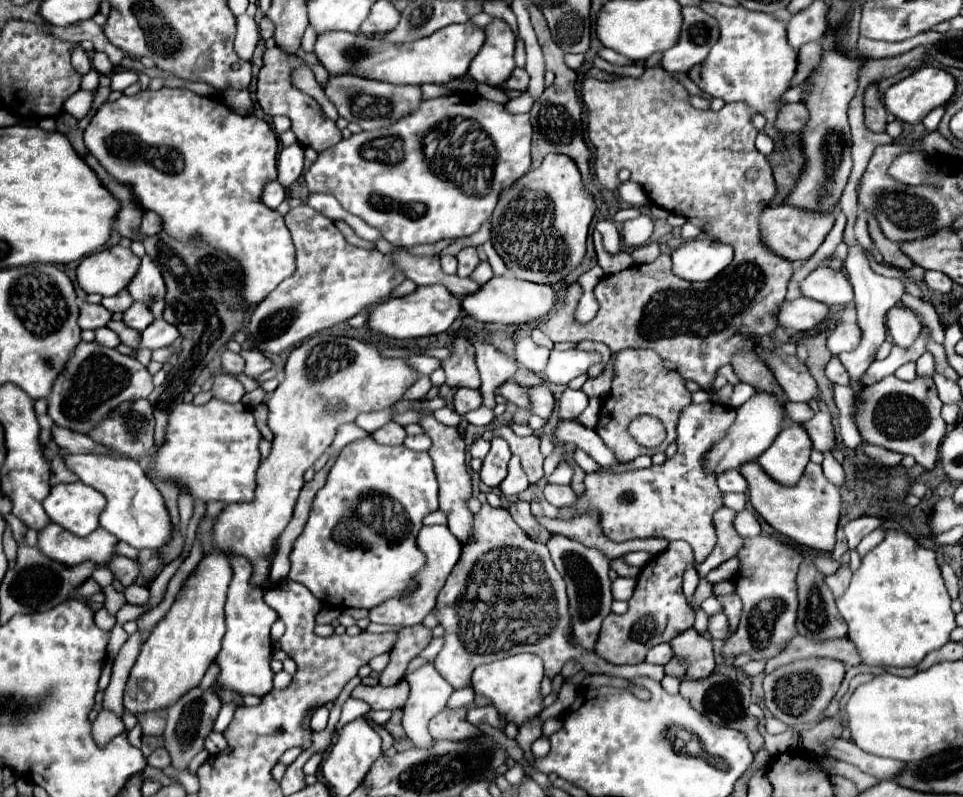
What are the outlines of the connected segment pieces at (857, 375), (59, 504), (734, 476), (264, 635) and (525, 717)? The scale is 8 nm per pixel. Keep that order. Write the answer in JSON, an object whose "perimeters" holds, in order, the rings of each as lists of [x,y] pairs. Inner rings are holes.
{"perimeters":[[[[848,244],[848,258],[844,262],[844,268],[848,270],[848,280],[852,282],[854,286],[854,302],[856,302],[856,312],[858,312],[858,326],[862,330],[862,340],[860,344],[852,350],[852,352],[843,352],[838,356],[840,362],[844,364],[844,368],[848,370],[850,374],[850,388],[854,390],[854,404],[852,404],[852,418],[856,422],[858,418],[858,412],[860,412],[860,394],[864,390],[864,382],[862,382],[862,376],[864,372],[868,370],[868,366],[874,362],[874,356],[876,356],[876,350],[882,346],[884,338],[886,338],[886,326],[884,326],[884,320],[886,320],[886,312],[900,300],[900,296],[904,294],[904,284],[896,278],[884,278],[880,274],[876,274],[870,264],[868,264],[868,258],[864,254],[864,248],[858,246],[858,244]]],[[[82,482],[52,486],[44,500],[44,510],[52,522],[76,536],[88,536],[100,526],[100,510],[104,506],[106,498]]],[[[728,470],[718,478],[718,488],[722,492],[746,492],[746,480],[738,470]]],[[[232,556],[232,568],[234,578],[230,582],[226,600],[226,636],[222,640],[222,650],[216,656],[220,666],[216,684],[240,694],[264,696],[272,690],[274,672],[270,670],[270,626],[276,622],[278,614],[262,600],[262,588],[252,588],[248,584],[252,574],[250,562],[246,558]]],[[[518,654],[518,656],[510,656],[492,664],[478,666],[472,674],[472,688],[478,696],[488,698],[490,704],[498,710],[498,714],[506,716],[504,720],[508,724],[522,726],[524,722],[532,720],[544,709],[543,698],[540,694],[543,678],[543,662],[540,658],[536,658],[536,654]]]]}

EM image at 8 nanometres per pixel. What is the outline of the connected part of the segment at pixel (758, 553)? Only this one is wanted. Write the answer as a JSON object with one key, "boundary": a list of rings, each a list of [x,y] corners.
{"boundary":[[[768,536],[746,538],[738,556],[742,560],[742,566],[734,582],[738,586],[736,594],[744,602],[744,610],[738,630],[726,640],[722,652],[724,656],[738,656],[742,652],[748,652],[754,660],[768,660],[776,656],[796,634],[796,572],[802,556],[796,546],[782,544],[776,538]]]}

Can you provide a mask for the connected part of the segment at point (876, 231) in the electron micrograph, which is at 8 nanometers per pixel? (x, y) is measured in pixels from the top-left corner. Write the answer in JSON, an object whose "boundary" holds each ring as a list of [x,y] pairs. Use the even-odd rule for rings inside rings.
{"boundary":[[[868,218],[868,232],[870,232],[872,240],[874,240],[876,250],[884,256],[884,264],[896,266],[900,270],[910,270],[912,268],[914,262],[900,250],[898,244],[894,244],[888,238],[884,238],[884,232],[880,230],[880,226],[878,226],[878,222],[874,218]]]}

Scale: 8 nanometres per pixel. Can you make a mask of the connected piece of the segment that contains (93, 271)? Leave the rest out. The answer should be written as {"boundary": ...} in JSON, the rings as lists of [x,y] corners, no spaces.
{"boundary":[[[112,246],[82,258],[76,278],[86,294],[114,296],[132,280],[138,266],[140,258],[130,248]]]}

